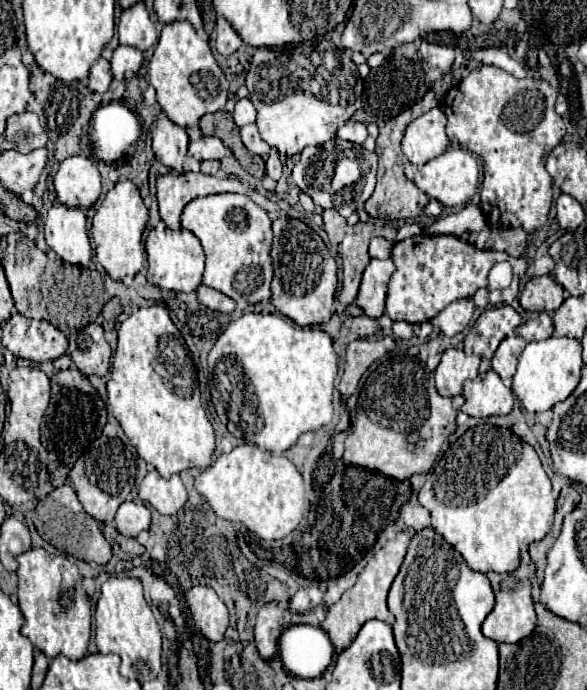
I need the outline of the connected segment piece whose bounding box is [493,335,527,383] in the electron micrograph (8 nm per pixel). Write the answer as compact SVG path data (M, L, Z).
M517 335L513 337L507 337L505 341L501 341L497 353L493 355L493 371L509 383L509 379L515 375L515 369L517 369L517 359L521 355L521 351L525 349L525 341Z

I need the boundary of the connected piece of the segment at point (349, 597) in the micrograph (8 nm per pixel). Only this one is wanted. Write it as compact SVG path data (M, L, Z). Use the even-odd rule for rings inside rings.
M407 531L397 533L393 541L389 541L385 547L381 547L373 555L373 559L367 563L367 567L359 575L357 583L351 589L347 589L335 605L329 607L327 619L321 623L321 629L329 635L331 643L337 647L337 651L347 649L351 645L351 641L357 637L363 623L369 621L369 619L379 619L379 621L383 621L387 625L395 623L395 617L387 609L387 593L389 593L389 587L391 587L393 579L399 573L399 567L403 565L405 553L409 549L409 541L411 541L411 535Z

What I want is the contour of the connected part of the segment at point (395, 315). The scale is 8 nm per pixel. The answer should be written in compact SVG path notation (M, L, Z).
M419 235L419 237L405 239L393 245L391 259L397 265L397 271L389 281L385 313L391 317L391 321L409 321L409 323L431 321L449 303L457 299L473 297L473 293L479 287L487 287L487 275L491 267L501 261L507 261L513 267L513 281L507 289L501 291L489 289L489 303L493 307L509 305L519 293L519 275L527 271L525 257L515 259L509 257L507 253L481 251L469 243L459 241L453 235L437 235L437 237Z

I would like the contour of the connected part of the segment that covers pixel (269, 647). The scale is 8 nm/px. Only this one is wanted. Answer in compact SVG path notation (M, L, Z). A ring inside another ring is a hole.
M277 603L263 605L255 623L255 645L263 661L271 661L277 651L277 639L283 633L283 615L287 609L277 607Z

